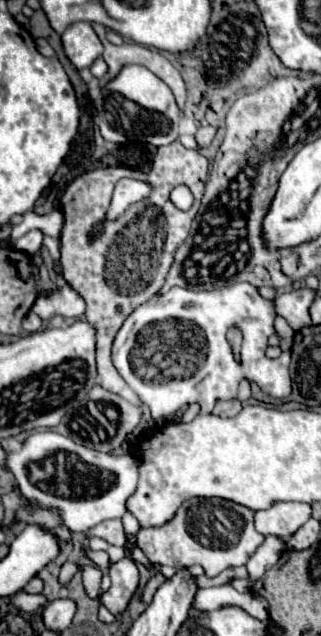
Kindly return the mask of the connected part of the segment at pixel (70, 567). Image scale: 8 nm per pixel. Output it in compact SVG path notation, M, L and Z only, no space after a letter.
M69 561L63 563L63 567L61 567L61 571L59 571L59 585L65 587L65 585L71 581L71 577L73 577L73 573L75 573L77 569L79 569L79 567L77 567L75 563L69 563Z

